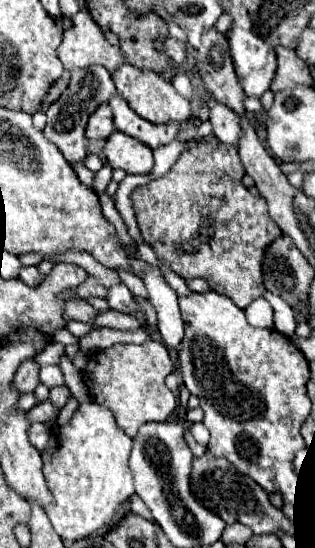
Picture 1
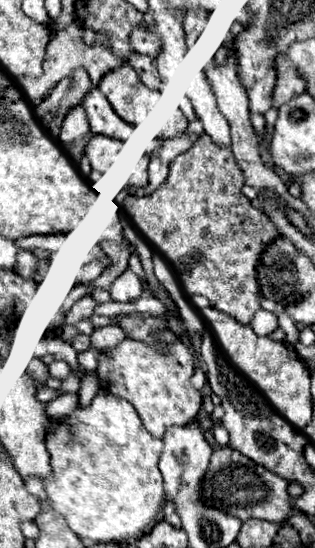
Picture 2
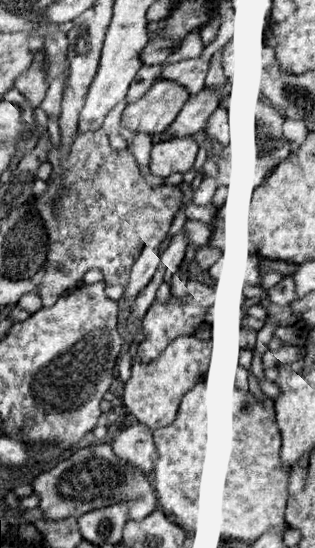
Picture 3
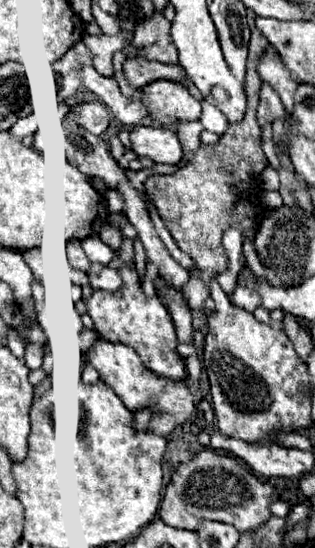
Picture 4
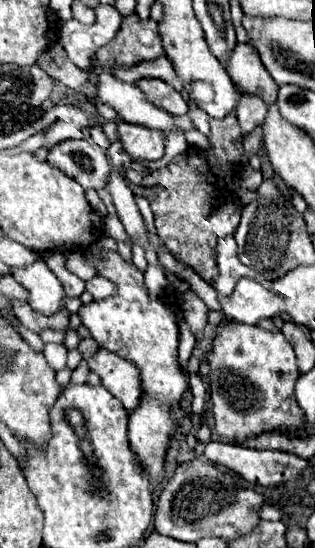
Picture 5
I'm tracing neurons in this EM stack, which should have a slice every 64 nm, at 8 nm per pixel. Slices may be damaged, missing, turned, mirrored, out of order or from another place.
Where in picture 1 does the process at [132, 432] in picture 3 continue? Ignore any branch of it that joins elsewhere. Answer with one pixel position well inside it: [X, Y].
[161, 462]

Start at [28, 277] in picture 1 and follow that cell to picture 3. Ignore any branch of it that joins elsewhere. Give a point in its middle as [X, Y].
[282, 294]

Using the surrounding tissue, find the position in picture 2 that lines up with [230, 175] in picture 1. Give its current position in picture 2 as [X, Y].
[224, 187]

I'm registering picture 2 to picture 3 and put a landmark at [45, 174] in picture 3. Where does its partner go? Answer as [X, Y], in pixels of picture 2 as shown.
[251, 195]

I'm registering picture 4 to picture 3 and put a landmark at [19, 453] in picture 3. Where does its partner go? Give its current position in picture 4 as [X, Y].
[291, 464]

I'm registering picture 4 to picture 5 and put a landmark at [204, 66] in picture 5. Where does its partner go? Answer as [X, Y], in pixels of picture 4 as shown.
[221, 69]

